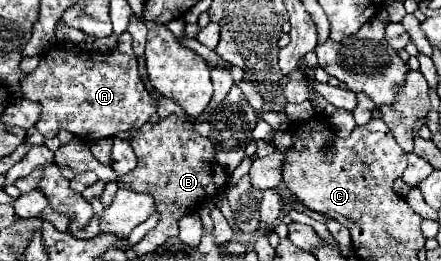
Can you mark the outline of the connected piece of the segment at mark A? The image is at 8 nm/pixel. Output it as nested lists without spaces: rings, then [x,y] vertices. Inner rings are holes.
[[[123,32],[115,50],[108,53],[77,50],[75,44],[53,44],[41,56],[39,66],[21,82],[21,94],[41,104],[35,128],[45,138],[55,138],[59,130],[67,130],[85,142],[95,142],[111,138],[115,132],[141,128],[157,112],[155,98],[139,78],[129,32]]]

